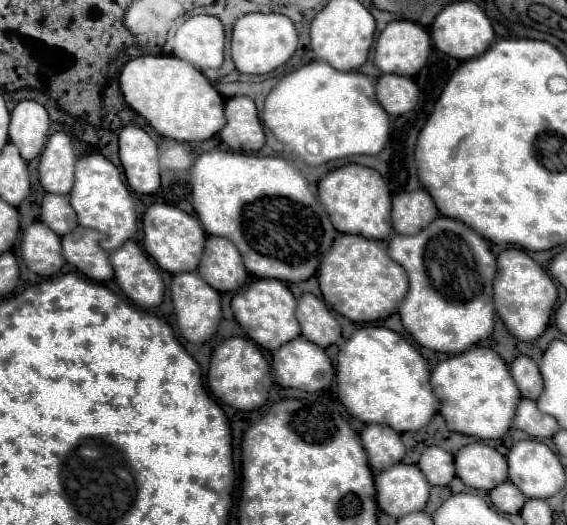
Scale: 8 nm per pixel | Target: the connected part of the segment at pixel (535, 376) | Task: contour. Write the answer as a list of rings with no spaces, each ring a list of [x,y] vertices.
[[[519,355],[513,363],[511,363],[511,375],[521,391],[521,395],[525,399],[537,399],[543,391],[543,379],[539,373],[537,363],[531,357]]]

